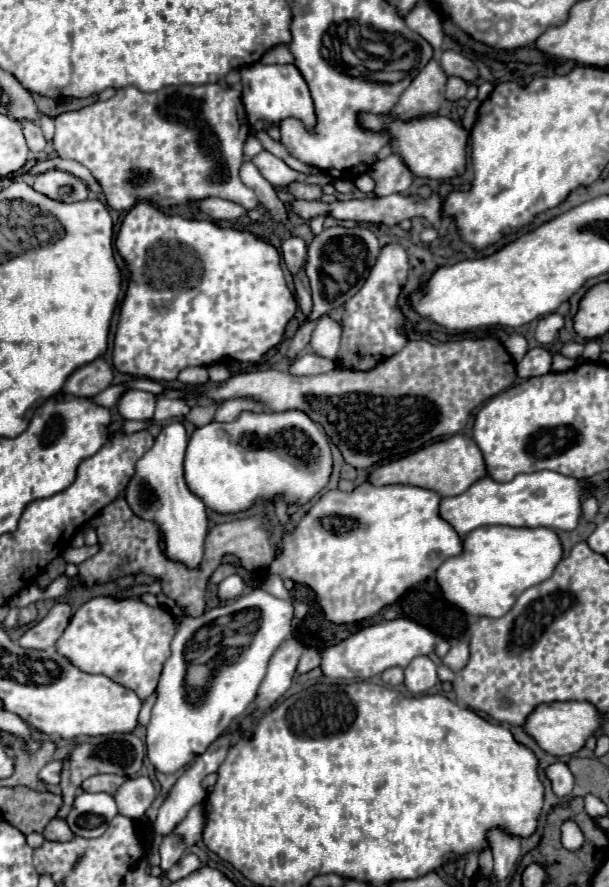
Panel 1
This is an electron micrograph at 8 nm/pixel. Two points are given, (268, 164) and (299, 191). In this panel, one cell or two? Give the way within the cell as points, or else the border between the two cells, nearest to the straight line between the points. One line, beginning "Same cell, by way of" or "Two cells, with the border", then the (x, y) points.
Two cells, with the border (286, 189), (290, 184), (293, 183), (320, 185), (321, 187), (323, 187)

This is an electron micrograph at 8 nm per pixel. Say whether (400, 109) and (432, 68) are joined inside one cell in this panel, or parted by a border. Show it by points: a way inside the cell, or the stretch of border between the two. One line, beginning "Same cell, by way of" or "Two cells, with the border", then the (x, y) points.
Same cell, by way of (418, 93)

